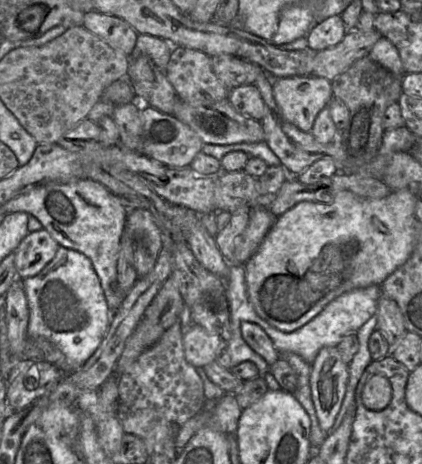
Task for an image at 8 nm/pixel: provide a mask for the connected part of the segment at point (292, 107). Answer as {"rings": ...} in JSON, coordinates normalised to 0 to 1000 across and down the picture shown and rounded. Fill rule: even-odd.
{"rings":[[[756,164],[661,168],[645,192],[671,256],[725,284],[789,209],[784,175]]]}

